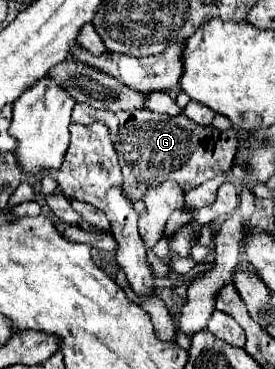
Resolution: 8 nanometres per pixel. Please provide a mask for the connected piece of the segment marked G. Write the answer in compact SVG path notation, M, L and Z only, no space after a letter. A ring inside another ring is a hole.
M75 104L71 120L77 124L93 124L99 120L109 126L115 150L119 154L119 164L123 168L123 190L131 202L141 200L149 186L157 186L163 180L175 180L183 192L189 192L219 172L231 170L237 180L251 174L247 168L237 164L231 168L237 152L237 128L217 132L213 126L197 126L183 114L165 118L165 114L151 110L133 110L133 114L129 114L123 110L95 110L85 104Z

